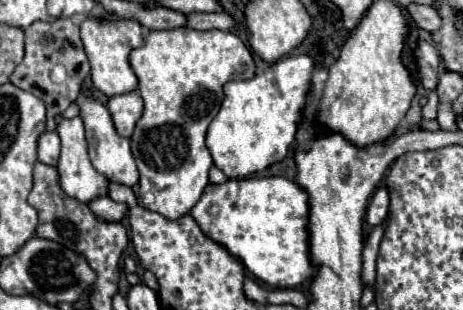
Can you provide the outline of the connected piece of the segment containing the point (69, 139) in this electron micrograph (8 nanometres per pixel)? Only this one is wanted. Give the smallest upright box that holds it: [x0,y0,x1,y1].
[58,117,108,203]

